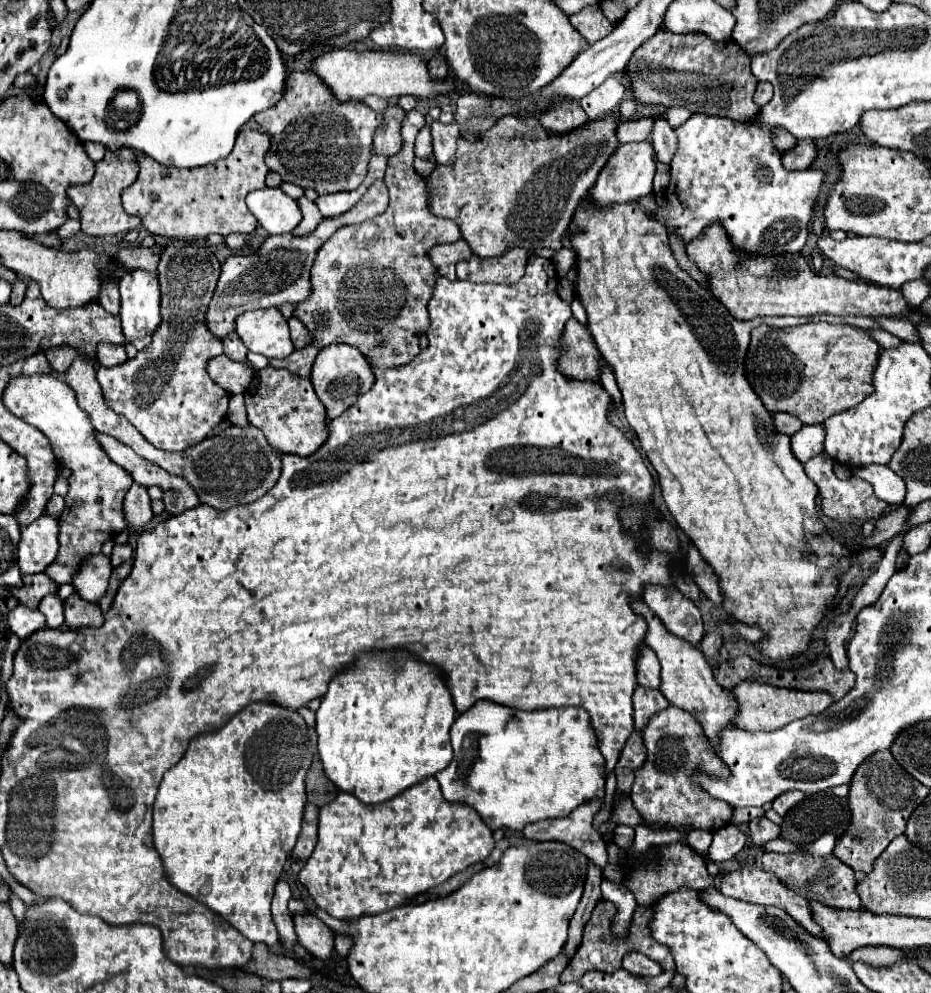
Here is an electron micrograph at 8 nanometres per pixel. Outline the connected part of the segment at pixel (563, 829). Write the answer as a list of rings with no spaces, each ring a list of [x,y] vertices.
[[[592,798],[592,802],[580,804],[566,818],[528,824],[524,828],[524,836],[536,842],[548,842],[548,840],[564,842],[580,850],[592,862],[608,864],[606,844],[602,842],[602,836],[598,836],[598,832],[592,828],[592,820],[602,810],[602,806],[604,806],[602,798]]]

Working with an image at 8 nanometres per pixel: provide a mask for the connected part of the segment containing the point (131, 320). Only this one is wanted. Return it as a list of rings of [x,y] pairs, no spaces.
[[[136,268],[118,280],[120,316],[126,342],[154,334],[160,326],[160,288],[156,274]]]

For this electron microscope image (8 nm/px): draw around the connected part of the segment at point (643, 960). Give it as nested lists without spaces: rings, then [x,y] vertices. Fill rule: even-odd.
[[[629,952],[622,960],[622,966],[632,972],[632,974],[640,974],[640,976],[658,976],[664,970],[660,968],[658,962],[654,962],[647,956],[639,952]]]

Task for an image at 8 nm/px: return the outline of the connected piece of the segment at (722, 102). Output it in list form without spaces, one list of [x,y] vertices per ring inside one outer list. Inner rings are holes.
[[[660,28],[652,38],[642,42],[642,46],[634,50],[632,58],[628,60],[626,74],[630,78],[632,96],[642,104],[654,104],[664,108],[682,106],[690,112],[728,116],[736,122],[752,122],[760,114],[760,106],[756,106],[752,100],[758,80],[750,72],[750,58],[730,38],[724,42],[712,42],[706,34],[672,34],[666,28]]]

